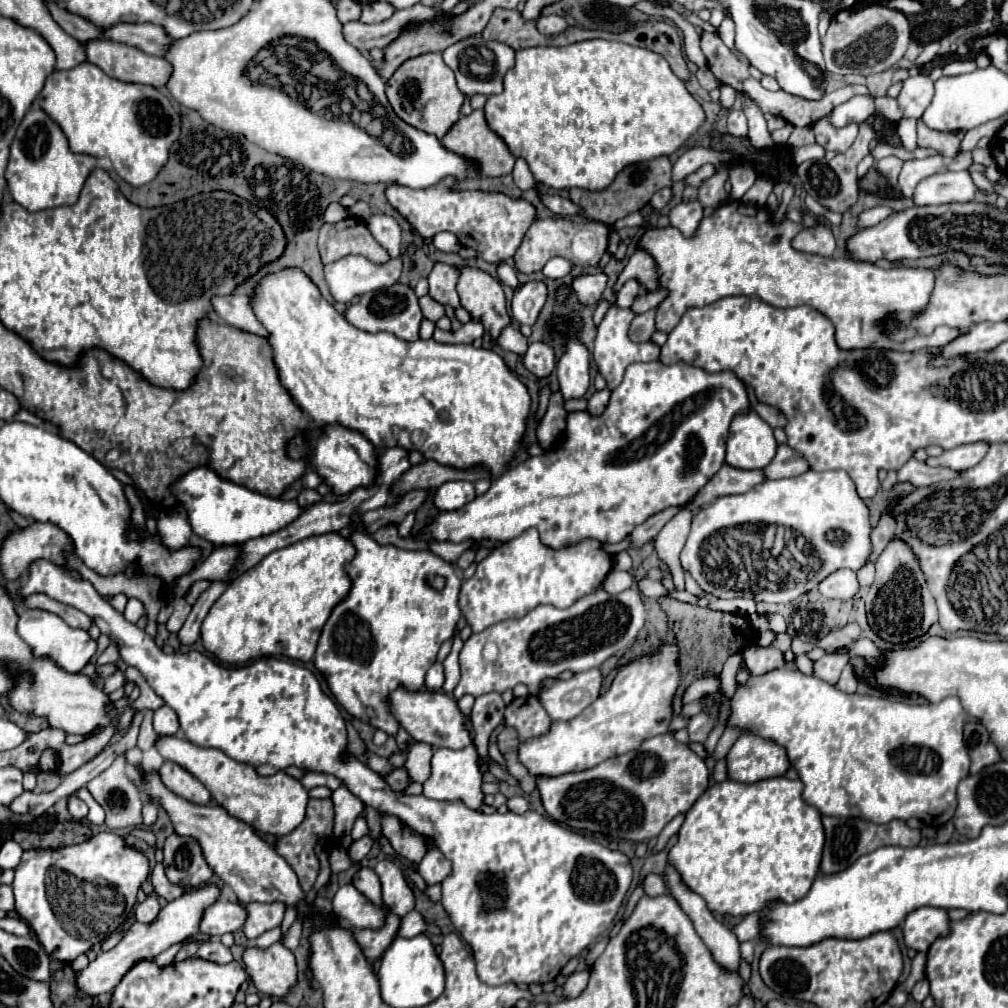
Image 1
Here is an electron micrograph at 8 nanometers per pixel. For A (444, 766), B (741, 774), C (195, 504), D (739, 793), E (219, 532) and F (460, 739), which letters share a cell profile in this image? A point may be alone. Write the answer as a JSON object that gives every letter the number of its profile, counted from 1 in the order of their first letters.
{"A":1,"B":2,"C":3,"D":4,"E":3,"F":5}

